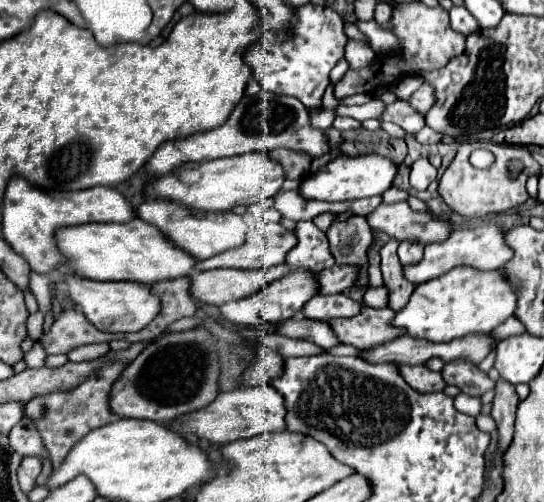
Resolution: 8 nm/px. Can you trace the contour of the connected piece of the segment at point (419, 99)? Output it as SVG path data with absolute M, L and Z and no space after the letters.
M422 84L414 94L412 94L412 98L408 100L418 112L422 112L422 114L426 114L432 106L434 106L434 88L430 88L430 84Z

